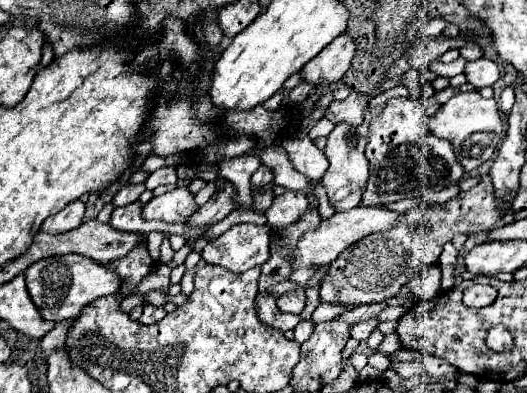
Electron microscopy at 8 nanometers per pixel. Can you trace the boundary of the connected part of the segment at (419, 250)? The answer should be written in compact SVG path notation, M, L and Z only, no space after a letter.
M481 176L481 182L469 192L459 192L455 198L435 208L417 208L401 214L403 220L385 234L375 234L359 240L347 248L331 266L321 284L319 300L329 304L345 304L345 306L361 306L383 302L395 296L411 276L423 272L427 266L435 264L441 256L443 244L449 242L455 234L471 234L471 232L487 232L491 230L503 216L503 208L497 202L495 188L491 176Z

